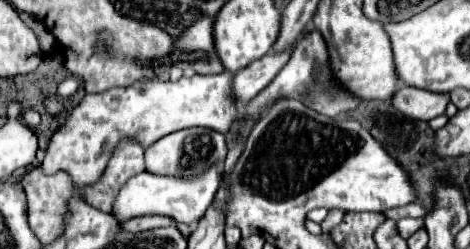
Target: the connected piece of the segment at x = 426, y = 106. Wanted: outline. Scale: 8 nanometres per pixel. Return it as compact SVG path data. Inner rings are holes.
M401 86L397 94L391 96L391 102L395 110L401 114L429 122L435 116L441 116L445 112L445 106L449 102L449 94L433 94L427 90L411 88L411 86Z

